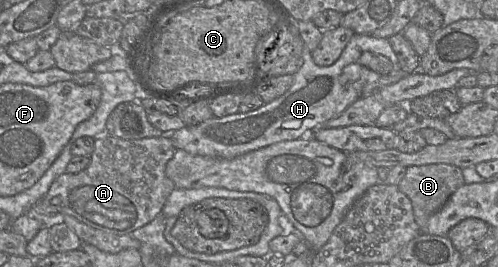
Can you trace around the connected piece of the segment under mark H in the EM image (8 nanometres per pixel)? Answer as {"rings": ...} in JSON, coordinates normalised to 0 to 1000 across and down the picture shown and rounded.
{"rings":[[[711,127],[683,213],[663,247],[633,240],[624,191],[610,172],[606,243],[590,277],[588,315],[566,360],[496,423],[428,434],[402,464],[373,468],[347,498],[327,506],[341,509],[353,558],[388,581],[448,596],[466,596],[556,532],[616,513],[727,363],[733,307],[717,300],[689,318],[685,281],[693,247],[721,236],[723,210],[735,191],[777,213],[787,236],[787,266],[805,258],[779,146],[757,142],[745,127]]]}

